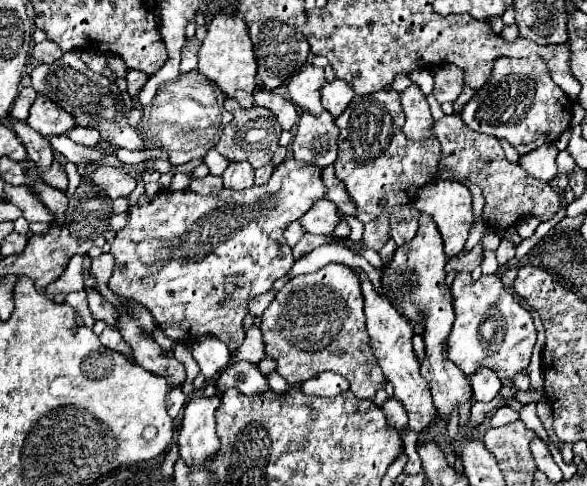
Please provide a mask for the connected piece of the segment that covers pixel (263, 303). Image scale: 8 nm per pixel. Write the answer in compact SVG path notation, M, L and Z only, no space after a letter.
M272 289L272 291L264 293L264 295L254 297L254 299L248 303L248 313L250 313L250 315L254 315L254 317L260 317L260 315L264 313L264 309L270 305L270 301L274 299L274 295L276 295L276 291Z

